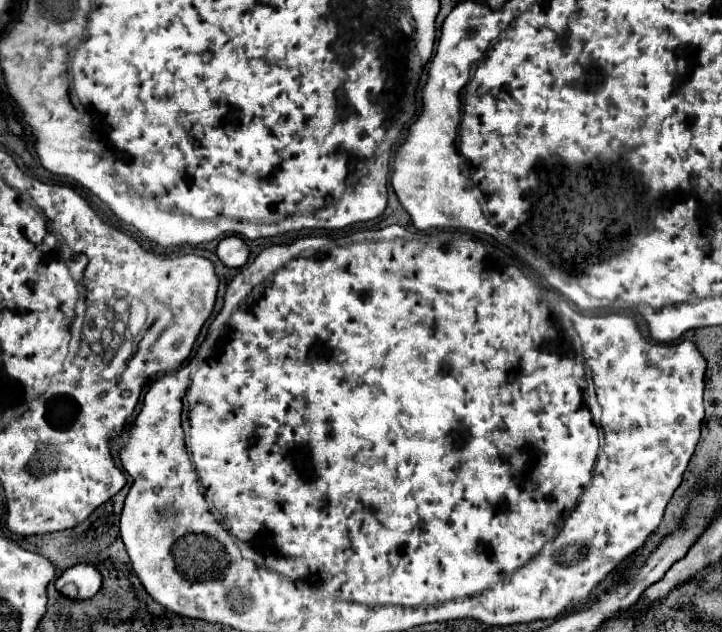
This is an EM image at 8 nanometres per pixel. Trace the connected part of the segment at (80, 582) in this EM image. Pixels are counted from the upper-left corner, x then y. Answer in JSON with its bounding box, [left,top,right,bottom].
[56,563,102,599]

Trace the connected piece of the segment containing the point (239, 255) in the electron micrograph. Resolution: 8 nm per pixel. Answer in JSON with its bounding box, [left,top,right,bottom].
[216,237,248,267]

